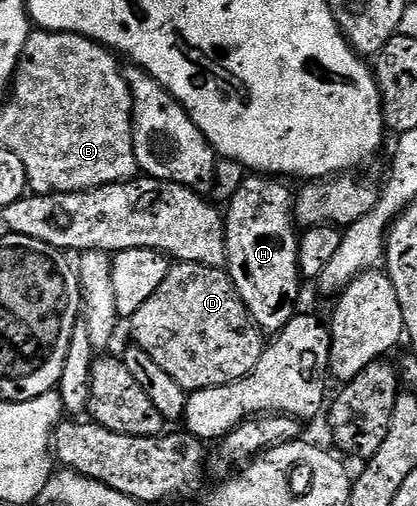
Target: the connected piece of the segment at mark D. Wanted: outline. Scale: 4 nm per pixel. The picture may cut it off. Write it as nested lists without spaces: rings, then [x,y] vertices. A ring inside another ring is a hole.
[[[194,262],[170,265],[163,284],[159,284],[147,304],[133,314],[131,325],[133,338],[137,341],[136,349],[163,368],[163,372],[186,392],[215,388],[246,378],[259,364],[267,345],[263,331],[253,321],[228,273],[220,266],[204,266]]]

